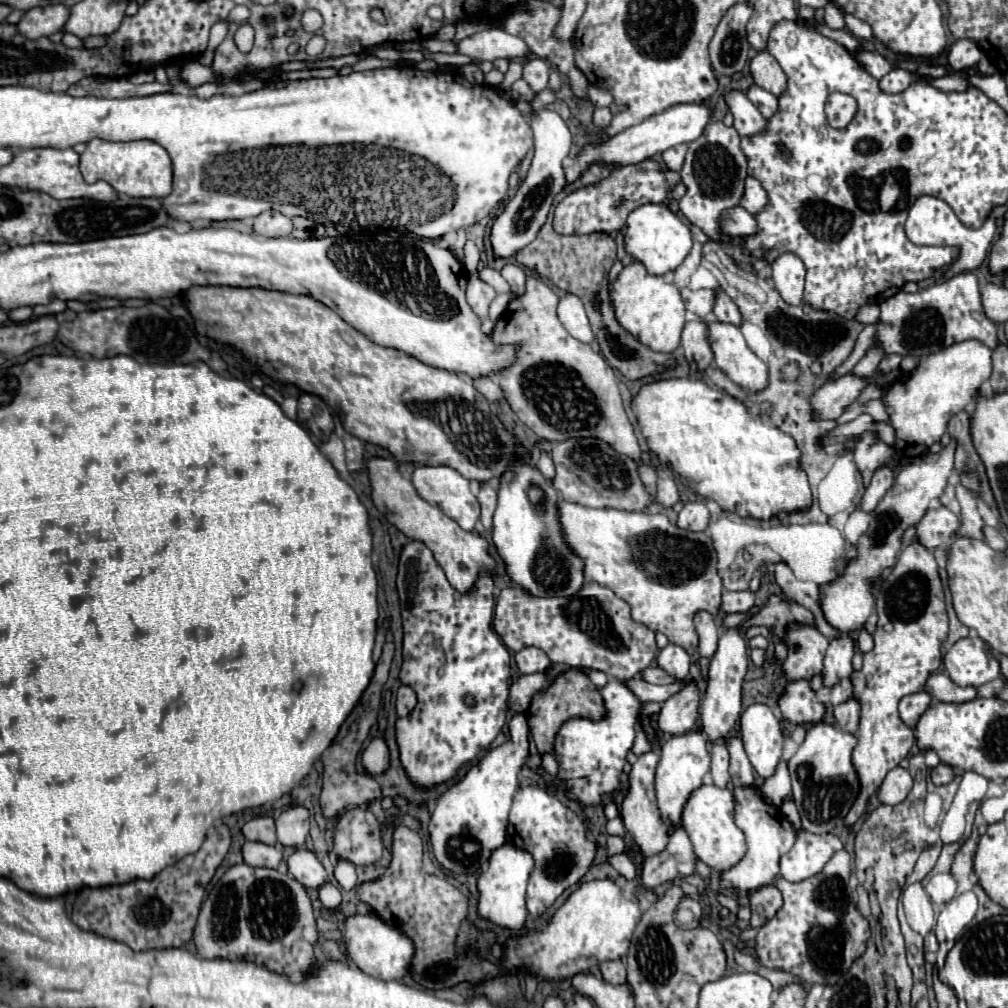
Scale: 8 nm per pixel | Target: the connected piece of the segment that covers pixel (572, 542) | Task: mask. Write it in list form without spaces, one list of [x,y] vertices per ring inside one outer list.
[[[558,502],[558,512],[560,512],[560,526],[564,528],[564,540],[568,540],[568,548],[572,548],[572,552],[576,552],[576,556],[580,556],[584,560],[584,580],[590,582],[598,582],[602,586],[608,586],[612,592],[616,592],[616,596],[620,596],[622,600],[626,600],[632,608],[632,618],[636,622],[646,624],[650,630],[660,630],[662,634],[668,636],[668,640],[676,646],[682,646],[688,654],[694,654],[696,646],[698,646],[698,634],[694,630],[694,612],[698,612],[700,608],[708,610],[710,614],[718,616],[718,608],[720,608],[720,596],[722,596],[722,580],[716,572],[716,552],[712,546],[712,540],[708,534],[704,532],[688,532],[688,530],[680,530],[678,526],[670,524],[670,520],[664,514],[648,514],[648,512],[626,512],[626,510],[616,510],[616,508],[590,508],[590,506],[580,506],[580,504],[572,504],[572,502]]]

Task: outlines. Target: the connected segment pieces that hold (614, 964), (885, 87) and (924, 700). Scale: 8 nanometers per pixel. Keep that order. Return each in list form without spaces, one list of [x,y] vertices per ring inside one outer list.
[[[620,960],[602,962],[600,972],[602,972],[604,980],[608,980],[610,984],[624,984],[626,982],[626,966]]]
[[[898,68],[886,74],[884,78],[880,78],[880,90],[888,94],[898,94],[898,92],[904,92],[912,82],[914,82],[914,76],[908,70]]]
[[[916,692],[916,694],[904,696],[904,698],[900,700],[900,706],[898,706],[902,722],[904,722],[906,726],[914,728],[916,722],[918,722],[918,718],[922,716],[922,712],[930,706],[930,702],[932,702],[932,698],[930,698],[928,692]]]

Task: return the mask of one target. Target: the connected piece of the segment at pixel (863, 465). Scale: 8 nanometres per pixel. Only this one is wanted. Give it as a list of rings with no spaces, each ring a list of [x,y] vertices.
[[[864,432],[862,438],[858,438],[854,446],[854,460],[856,460],[856,466],[860,468],[864,486],[870,484],[870,478],[878,468],[896,466],[894,448],[880,442],[872,432]]]

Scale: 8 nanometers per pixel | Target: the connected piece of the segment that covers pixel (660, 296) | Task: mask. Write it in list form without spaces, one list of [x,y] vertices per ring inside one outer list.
[[[632,262],[620,272],[612,290],[612,308],[618,324],[654,352],[670,354],[680,346],[680,334],[686,324],[686,308],[680,290],[660,276],[650,276],[640,262]]]

